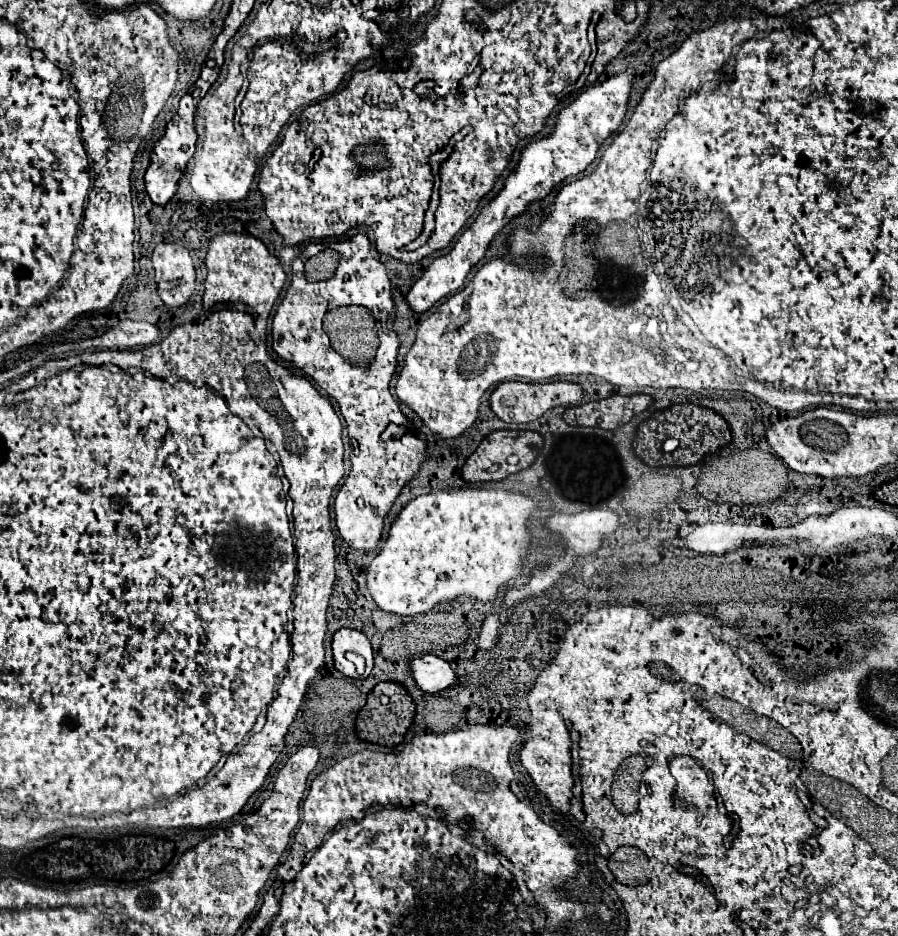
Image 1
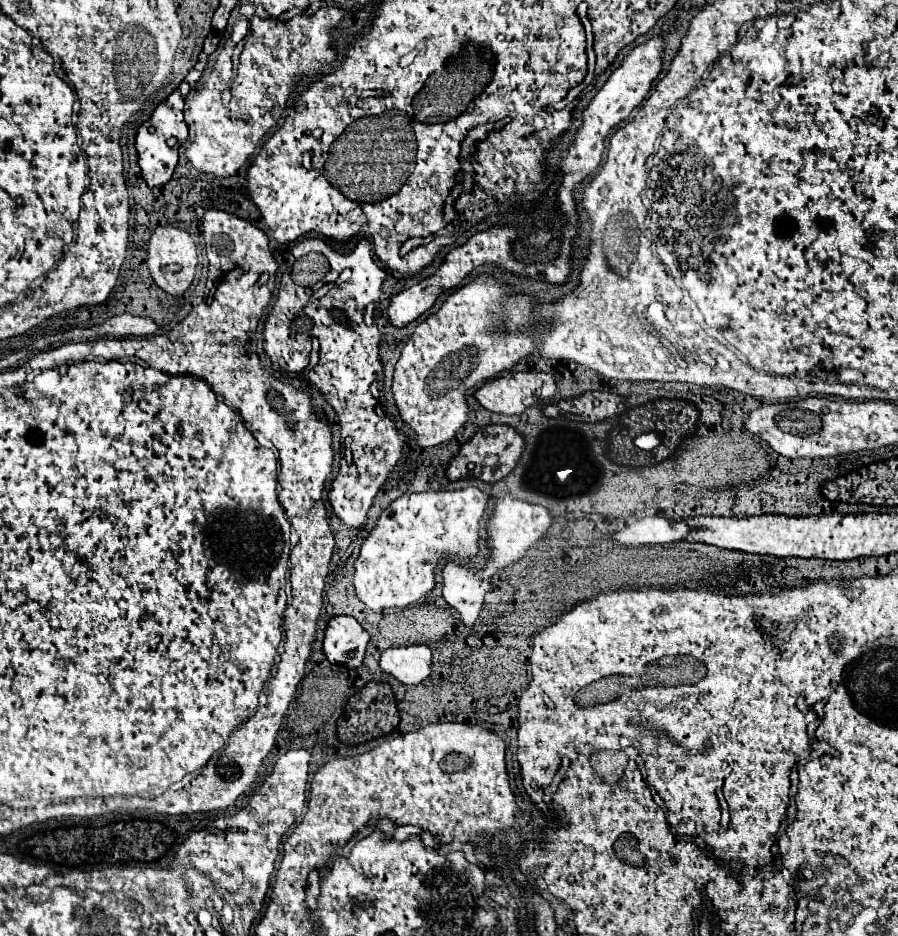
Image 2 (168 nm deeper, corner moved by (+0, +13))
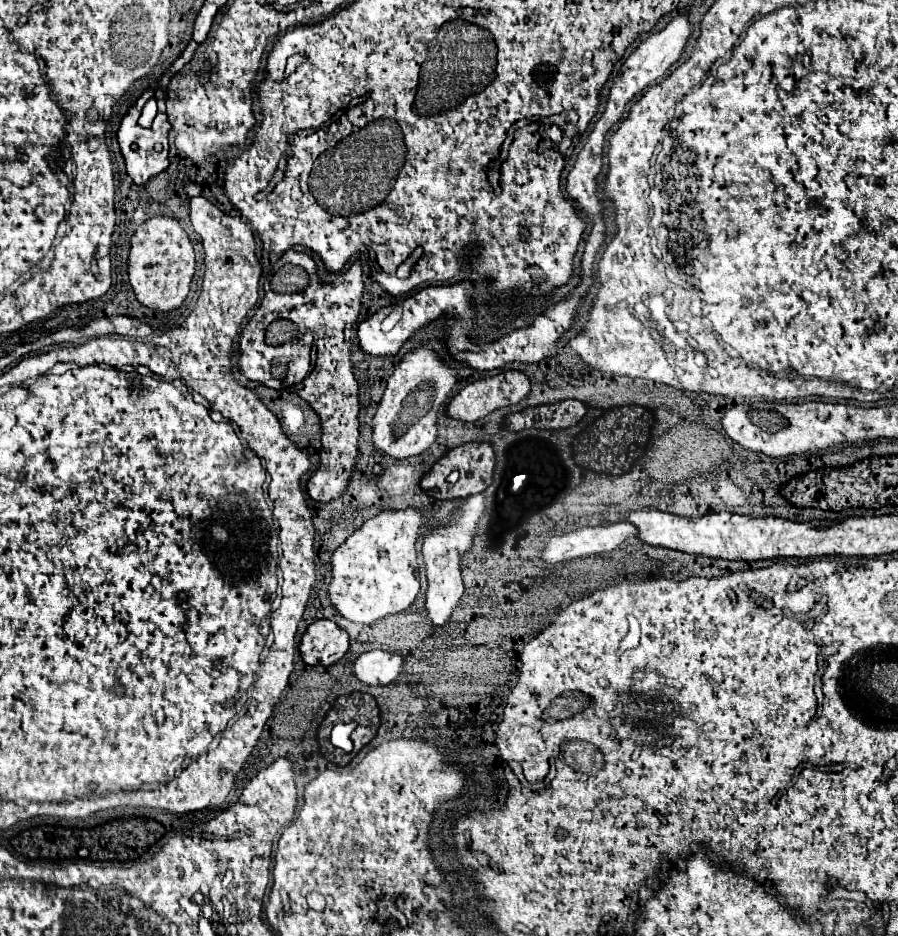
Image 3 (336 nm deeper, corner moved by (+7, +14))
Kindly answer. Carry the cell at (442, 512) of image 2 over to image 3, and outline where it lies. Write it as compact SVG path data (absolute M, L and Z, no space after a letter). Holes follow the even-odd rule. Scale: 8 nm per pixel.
M426 508L384 510L366 520L334 554L332 554L332 584L328 588L336 610L360 624L376 622L384 616L404 612L420 590L416 564L418 528L434 518Z

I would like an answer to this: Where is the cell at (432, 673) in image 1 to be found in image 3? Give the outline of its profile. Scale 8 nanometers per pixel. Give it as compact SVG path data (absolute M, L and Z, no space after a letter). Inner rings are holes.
M370 650L364 652L358 660L354 660L354 674L364 684L390 684L394 682L404 666L404 656L386 652L386 650Z

